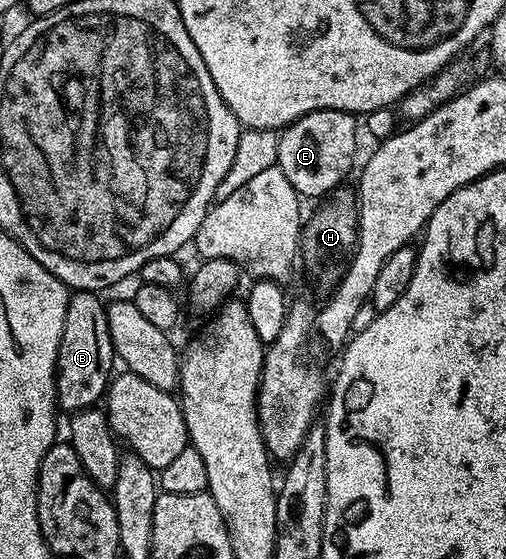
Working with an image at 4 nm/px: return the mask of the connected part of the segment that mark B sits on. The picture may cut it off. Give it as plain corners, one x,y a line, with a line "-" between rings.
78,290
68,295
66,320
56,357
56,405
61,411
95,407
108,389
112,362
117,361
117,356
110,340
106,302
100,298
103,297
91,290

